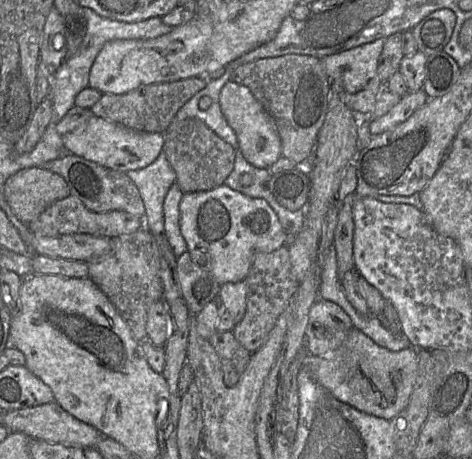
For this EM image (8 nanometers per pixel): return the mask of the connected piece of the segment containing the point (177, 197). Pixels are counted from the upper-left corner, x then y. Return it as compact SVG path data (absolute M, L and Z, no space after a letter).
M175 183L169 189L163 203L164 235L176 258L188 251L179 224L179 206L183 195L178 184Z

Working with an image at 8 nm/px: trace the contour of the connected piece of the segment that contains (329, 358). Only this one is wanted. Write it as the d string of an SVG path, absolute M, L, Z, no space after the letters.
M353 327L337 349L323 357L309 354L304 365L310 367L315 380L336 399L365 413L391 420L407 406L414 389L418 375L418 349L410 346L399 351L388 350Z

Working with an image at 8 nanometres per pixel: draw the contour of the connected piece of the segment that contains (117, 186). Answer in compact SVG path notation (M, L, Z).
M64 154L56 160L41 165L40 168L61 176L69 188L70 195L78 198L92 212L123 211L144 218L143 201L137 187L126 173L102 167L92 161L71 154Z

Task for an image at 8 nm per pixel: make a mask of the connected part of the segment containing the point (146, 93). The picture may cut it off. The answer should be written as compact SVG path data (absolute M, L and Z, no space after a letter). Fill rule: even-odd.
M192 77L169 83L138 87L124 94L102 94L90 107L92 115L119 124L128 129L145 133L164 133L177 111L211 80Z

